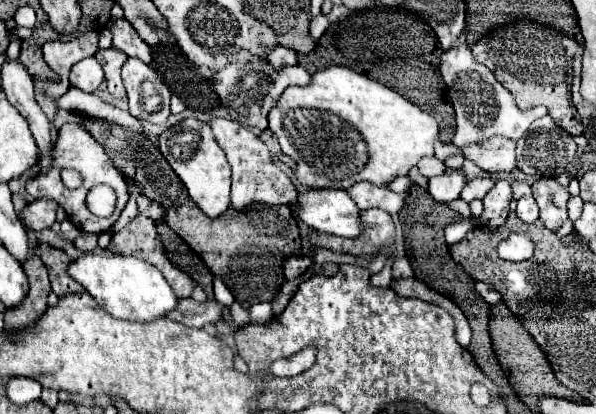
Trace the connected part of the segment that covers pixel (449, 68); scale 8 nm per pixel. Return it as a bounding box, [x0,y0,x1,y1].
[441,46,547,148]

